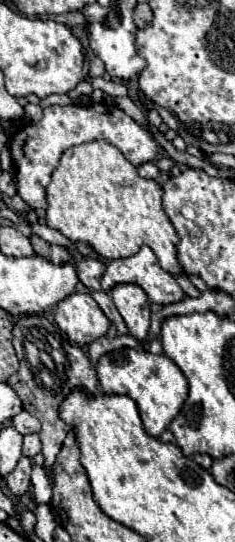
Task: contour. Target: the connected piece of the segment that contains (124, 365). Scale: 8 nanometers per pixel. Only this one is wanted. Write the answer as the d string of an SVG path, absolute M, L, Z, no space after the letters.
M119 349L103 355L97 363L97 377L103 393L129 395L137 403L143 429L153 437L159 437L177 417L189 391L185 375L167 355L153 355L137 349Z

